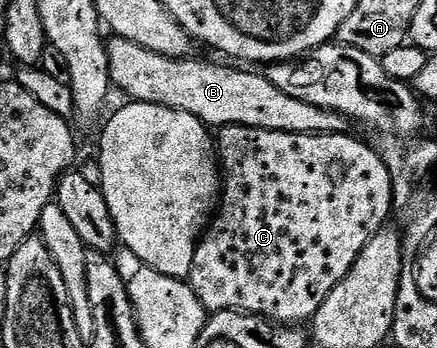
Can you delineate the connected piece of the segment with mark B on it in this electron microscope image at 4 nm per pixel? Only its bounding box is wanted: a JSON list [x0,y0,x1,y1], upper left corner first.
[106,37,349,135]

